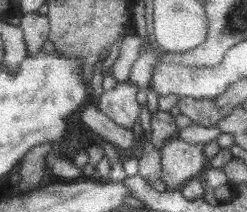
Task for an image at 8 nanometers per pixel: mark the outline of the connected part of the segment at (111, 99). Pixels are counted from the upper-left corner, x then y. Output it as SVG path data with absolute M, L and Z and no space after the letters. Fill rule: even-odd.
M118 82L108 91L101 94L98 107L108 117L125 128L136 125L140 119L140 103L138 103L139 87L132 82Z

